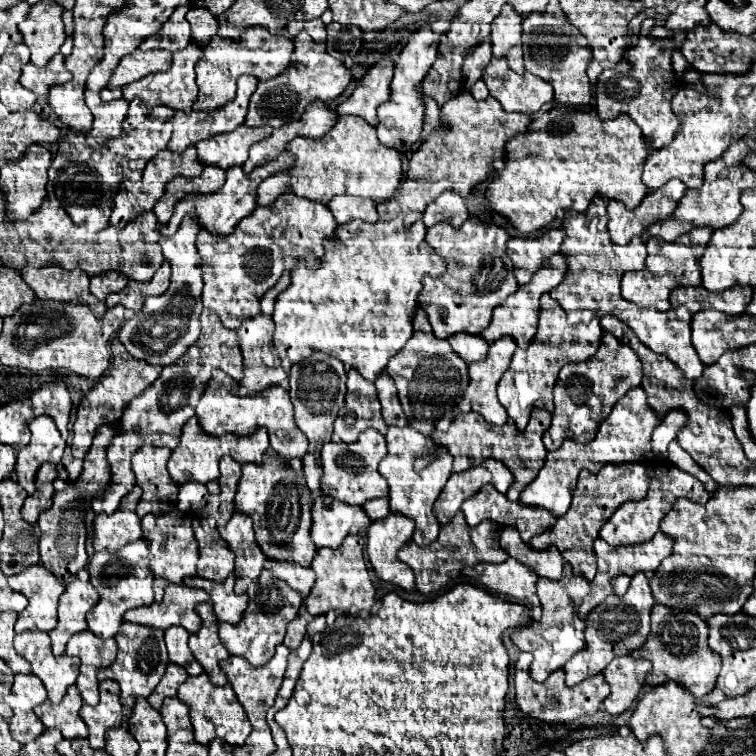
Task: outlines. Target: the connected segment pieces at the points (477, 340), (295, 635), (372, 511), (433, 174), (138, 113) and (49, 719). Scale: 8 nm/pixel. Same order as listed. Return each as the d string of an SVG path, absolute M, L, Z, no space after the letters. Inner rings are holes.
M463 332L463 334L457 334L457 336L449 336L449 344L467 364L481 360L487 354L483 336L465 336L465 332Z
M297 616L297 618L291 620L289 626L287 626L285 646L291 648L291 650L295 650L295 648L301 644L301 640L305 638L305 634L307 634L307 622L305 622L301 616Z
M375 498L375 500L369 500L367 504L363 504L365 512L369 514L371 520L379 520L379 518L385 518L389 514L389 502L387 498Z
M461 92L441 106L443 120L451 126L447 136L431 136L421 144L411 160L407 170L407 180L401 182L401 214L405 226L421 220L427 204L431 204L443 190L455 190L461 196L469 196L475 184L481 184L495 170L495 162L505 160L505 144L509 138L527 132L531 122L525 114L509 114L501 108L493 96L479 102L469 92Z
M133 100L125 120L125 130L121 134L119 148L117 146L113 148L111 144L87 144L83 136L67 134L59 142L59 152L55 154L49 168L47 198L57 200L67 214L73 214L71 220L75 224L85 222L93 230L109 226L109 216L113 210L113 198L117 194L117 188L125 180L141 180L141 172L147 166L147 162L167 146L171 138L169 118L173 114L175 114L173 108L167 108L167 106L145 108L139 100ZM79 186L83 186L83 194L77 194ZM107 202L111 204L107 206Z
M69 686L67 694L59 704L51 704L45 700L35 708L35 714L39 720L45 724L45 728L59 728L63 732L63 738L73 740L73 738L85 738L87 736L87 726L79 716L83 700L77 692L77 686Z

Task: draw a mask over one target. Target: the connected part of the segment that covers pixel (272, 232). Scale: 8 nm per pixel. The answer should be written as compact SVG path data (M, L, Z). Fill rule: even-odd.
M293 192L281 194L269 208L257 206L229 236L213 236L201 228L197 236L197 250L203 266L203 306L217 312L225 328L237 330L245 320L259 314L261 296L275 286L281 278L283 270L293 270L297 264L305 264L307 268L319 268L321 258L325 254L325 242L337 242L337 220L325 204L305 200L301 196L293 196Z

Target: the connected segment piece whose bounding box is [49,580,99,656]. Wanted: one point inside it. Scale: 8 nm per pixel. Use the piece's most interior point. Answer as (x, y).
(79, 598)

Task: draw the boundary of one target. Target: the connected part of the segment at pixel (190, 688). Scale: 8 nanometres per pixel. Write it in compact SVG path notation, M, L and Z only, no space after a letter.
M203 672L201 676L187 678L183 682L177 698L189 706L191 724L193 724L193 730L195 730L195 740L201 742L201 744L209 744L213 738L221 738L229 744L243 744L247 740L247 736L251 734L251 724L245 716L245 708L239 704L231 684L225 684L223 688L213 686L209 682L207 674Z

